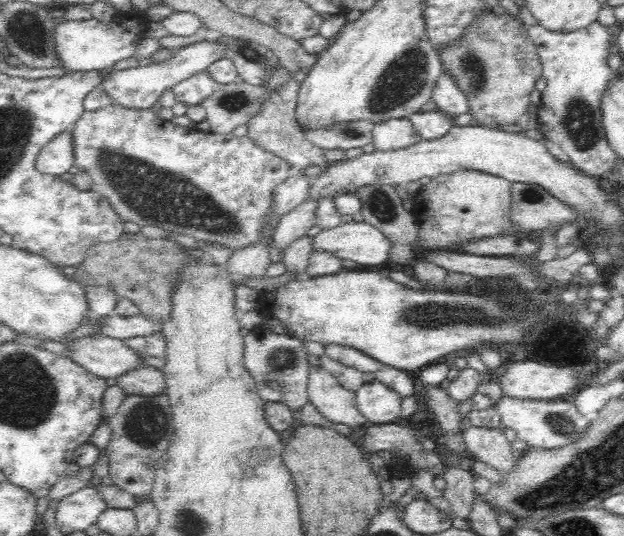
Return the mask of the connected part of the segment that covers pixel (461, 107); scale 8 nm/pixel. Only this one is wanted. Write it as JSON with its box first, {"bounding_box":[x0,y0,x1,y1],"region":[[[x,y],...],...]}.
{"bounding_box":[432,69,469,119],"region":[[[444,69],[442,71],[442,75],[432,91],[432,101],[435,103],[436,110],[452,119],[457,115],[469,113],[467,96],[458,88],[455,81],[451,80],[447,71]]]}

